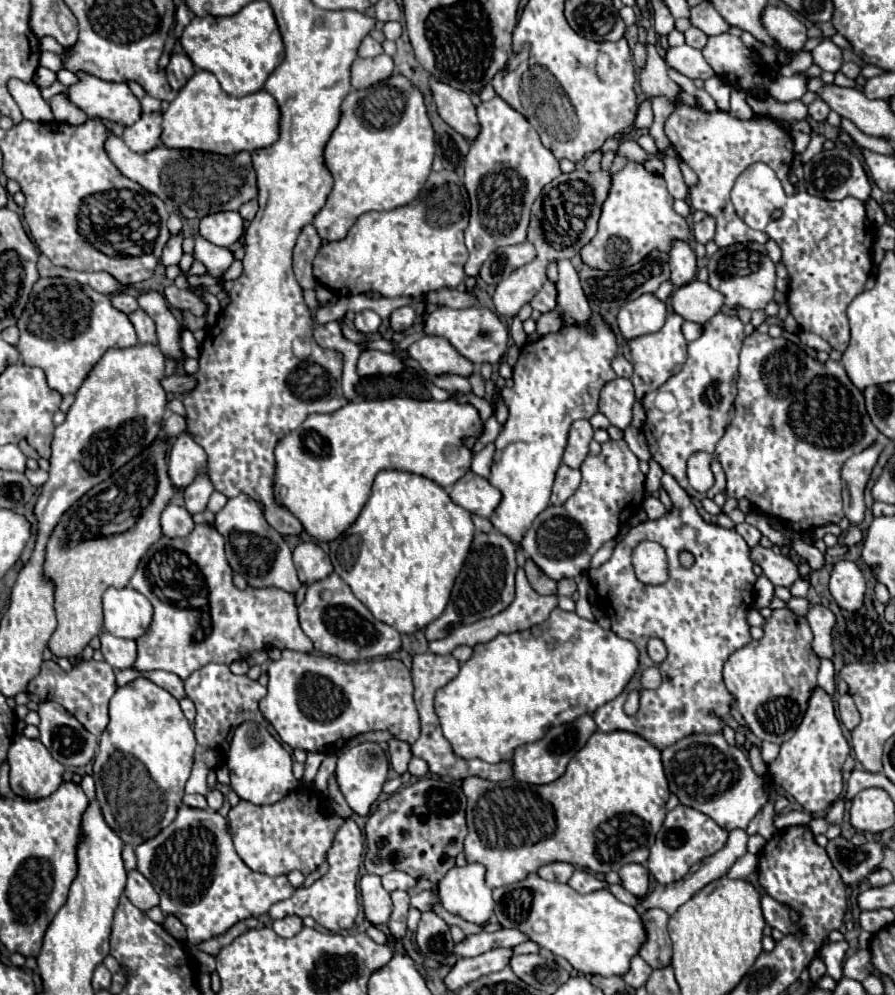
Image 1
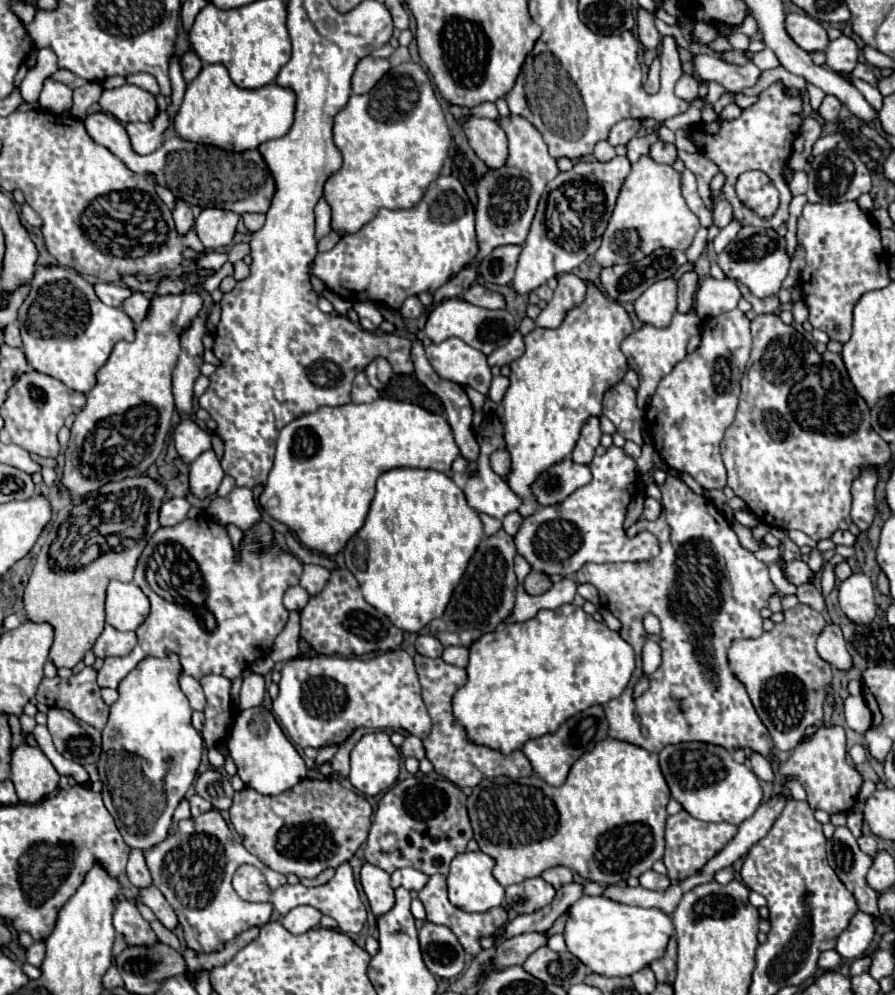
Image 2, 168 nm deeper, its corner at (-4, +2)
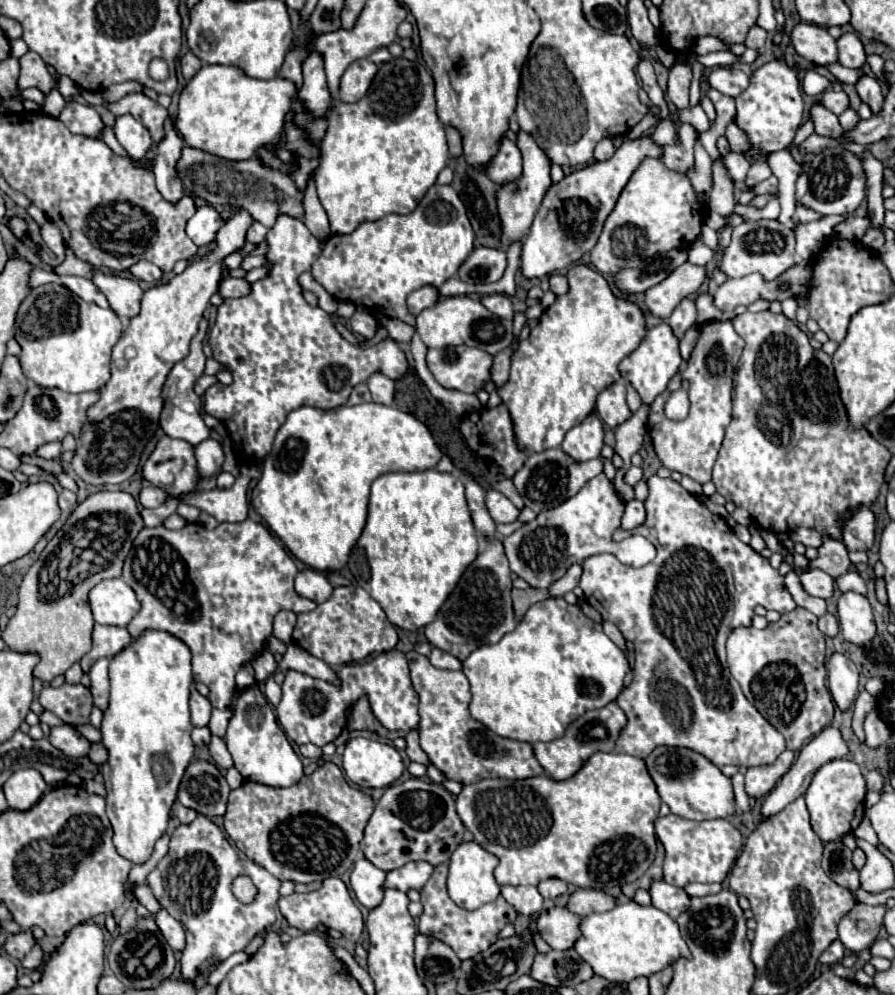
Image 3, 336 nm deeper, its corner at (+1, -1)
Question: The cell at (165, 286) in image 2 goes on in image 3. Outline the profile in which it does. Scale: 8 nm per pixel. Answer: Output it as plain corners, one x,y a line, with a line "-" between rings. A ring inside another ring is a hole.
138,261
134,267
130,267
130,273
136,279
142,279
150,285
158,285
162,281
162,271
156,265
152,265
150,261

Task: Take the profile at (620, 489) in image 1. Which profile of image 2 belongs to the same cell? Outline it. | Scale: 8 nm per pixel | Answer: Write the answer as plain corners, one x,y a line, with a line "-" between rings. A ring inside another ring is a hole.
611,446
611,448
607,448
607,452
603,454
603,456
595,456
593,458
593,462
591,462
591,472
593,472
593,480
587,484
587,486
583,486
583,488
579,488
579,490
575,490
571,496
567,496
563,502
559,502
559,504
555,504
555,506
543,506
541,510
537,510
535,514
531,514
531,516
527,516
525,520
523,520
523,524
521,524
521,528
519,528
519,532
515,534
515,546
517,546
517,552
531,564
531,568
533,570
537,570
537,572
543,572
543,574
549,574
549,576
553,576
553,574
559,574
559,576
573,576
583,564
587,564
587,562
643,562
643,560
651,560
651,558
655,558
657,554
660,552
660,542
659,538
638,538
638,534
629,538
627,534
625,534
625,530
623,530
623,522
625,522
625,512
627,512
627,506
629,506
629,502
631,502
631,490
635,492
635,480
637,480
637,468
635,468
635,460
633,458
629,458
625,452
623,452
623,448
617,448
617,446
-
657,539
659,543
659,547
657,549
648,549
648,547
643,547
648,542
655,542

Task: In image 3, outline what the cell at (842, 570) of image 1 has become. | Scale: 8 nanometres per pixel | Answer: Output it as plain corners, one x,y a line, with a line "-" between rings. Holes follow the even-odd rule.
846,591
838,599
838,621
846,641
854,645
866,645
876,633
872,607
862,593

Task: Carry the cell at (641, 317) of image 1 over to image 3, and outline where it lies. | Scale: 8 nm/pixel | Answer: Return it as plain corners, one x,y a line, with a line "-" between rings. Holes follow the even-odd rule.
690,263
680,265
662,283
650,287
644,293
648,311
658,319
668,319
672,315
674,307
684,297
688,297
688,295
698,291
698,287
702,285
704,277
706,277
704,267
696,267
696,265
690,265

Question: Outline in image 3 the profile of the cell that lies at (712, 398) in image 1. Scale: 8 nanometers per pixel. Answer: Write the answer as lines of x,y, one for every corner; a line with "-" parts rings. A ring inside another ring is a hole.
710,321
700,329
700,337
690,355
688,367
678,371
664,393
660,393
650,405
648,413
648,433
652,437
656,455
664,467
670,471
678,471
682,475
692,477
698,483
712,481
712,467
718,457
720,443
724,439
724,429
732,417
732,379
734,379
734,343
738,343
740,335
734,331
730,321
-
682,381
688,381
688,397
690,397
690,413
684,421
670,421
664,415
666,399
672,391
680,387

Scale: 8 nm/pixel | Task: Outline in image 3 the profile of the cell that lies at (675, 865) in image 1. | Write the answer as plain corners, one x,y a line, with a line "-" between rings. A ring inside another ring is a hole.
678,815
658,817
656,837
664,845
664,881
674,887
684,887
686,883
722,883
736,861
742,847
742,835
728,819
712,821
690,821

